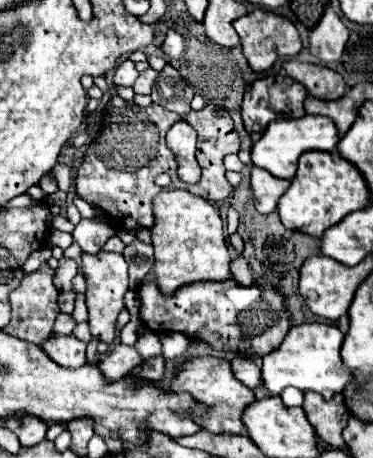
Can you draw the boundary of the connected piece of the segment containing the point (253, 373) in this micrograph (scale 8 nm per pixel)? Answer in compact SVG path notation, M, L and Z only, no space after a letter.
M236 355L236 357L232 359L232 371L234 371L234 375L236 375L244 385L248 385L250 389L256 389L256 387L262 385L260 365L256 365L256 361L252 361L252 359L246 359L246 357Z

